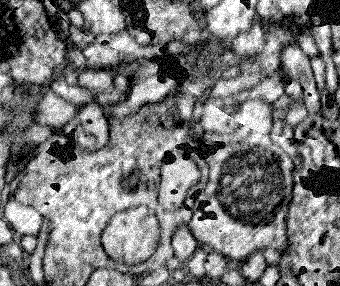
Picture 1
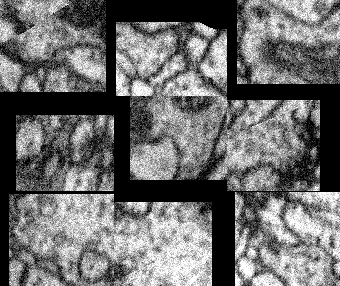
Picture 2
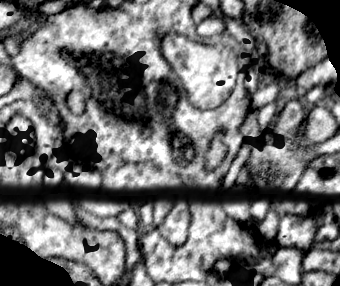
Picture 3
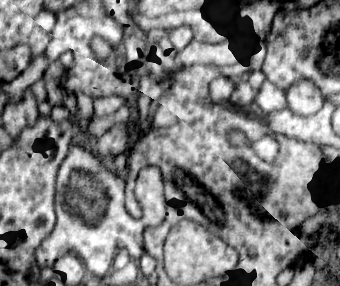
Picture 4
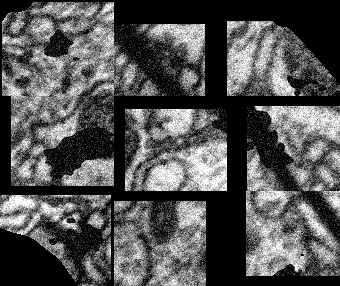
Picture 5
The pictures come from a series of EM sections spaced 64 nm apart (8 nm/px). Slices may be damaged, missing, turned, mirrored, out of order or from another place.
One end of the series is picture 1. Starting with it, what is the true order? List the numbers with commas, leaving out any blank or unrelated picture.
1, 5, 4, 3, 2

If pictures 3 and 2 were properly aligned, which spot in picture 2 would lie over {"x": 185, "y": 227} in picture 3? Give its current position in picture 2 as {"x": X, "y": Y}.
{"x": 271, "y": 108}

